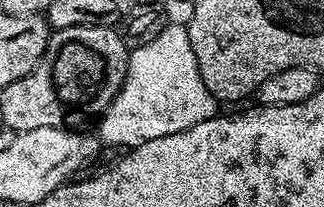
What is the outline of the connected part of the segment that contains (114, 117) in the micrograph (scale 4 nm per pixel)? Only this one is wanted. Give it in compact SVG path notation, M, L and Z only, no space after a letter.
M164 25L153 40L134 47L127 56L127 75L119 94L98 119L97 137L100 143L122 148L134 148L157 136L173 136L185 132L205 120L216 117L215 97L205 88L189 44L186 26Z

